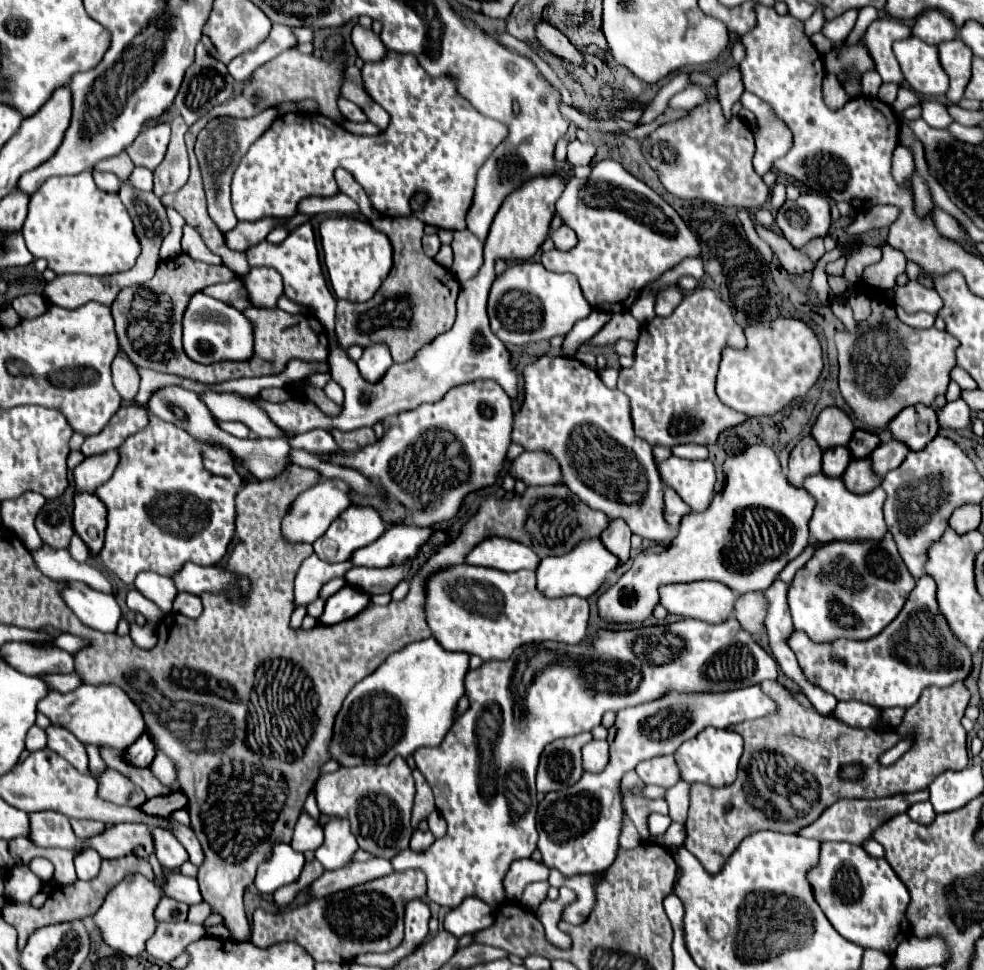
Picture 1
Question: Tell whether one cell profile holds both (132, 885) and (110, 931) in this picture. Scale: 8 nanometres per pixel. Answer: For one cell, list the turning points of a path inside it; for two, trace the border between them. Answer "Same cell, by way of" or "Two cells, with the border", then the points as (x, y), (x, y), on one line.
Same cell, by way of (130, 908)

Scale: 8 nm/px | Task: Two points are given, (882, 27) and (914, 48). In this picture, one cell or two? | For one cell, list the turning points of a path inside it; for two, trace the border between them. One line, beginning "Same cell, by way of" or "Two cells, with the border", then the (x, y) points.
Two cells, with the border (904, 80), (892, 45), (896, 41), (904, 40), (912, 35)

